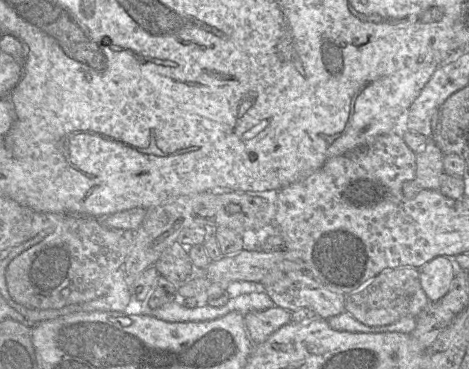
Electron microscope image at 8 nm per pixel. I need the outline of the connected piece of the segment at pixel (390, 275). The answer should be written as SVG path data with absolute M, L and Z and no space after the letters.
M416 268L387 269L375 276L359 290L345 296L345 311L364 325L380 327L391 325L409 316L409 307L420 270Z

